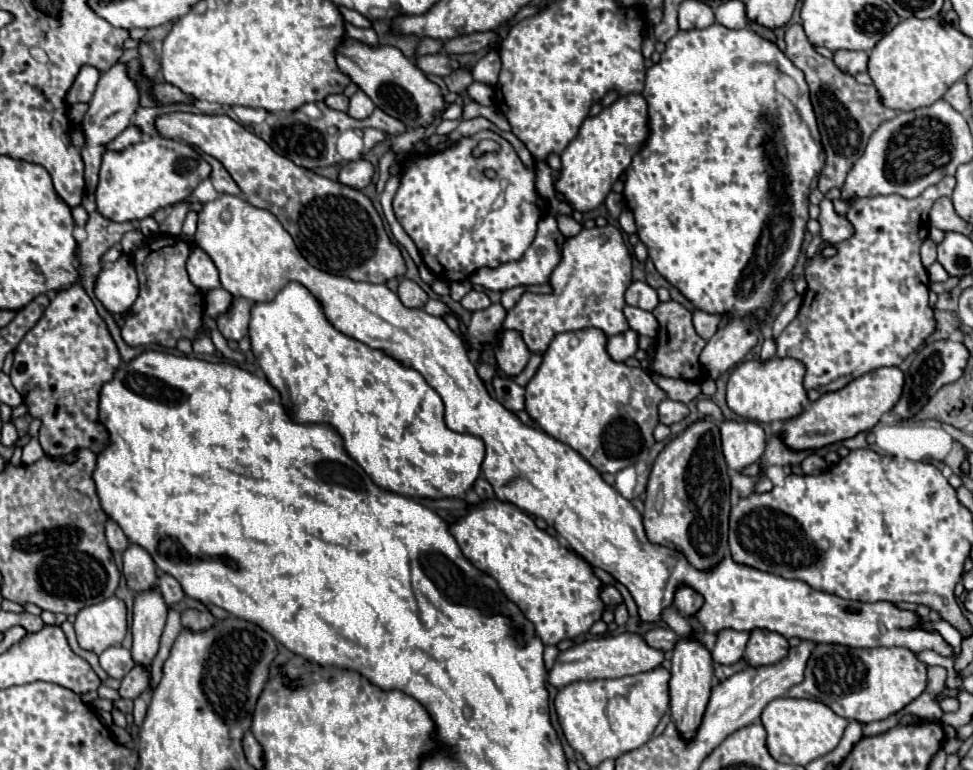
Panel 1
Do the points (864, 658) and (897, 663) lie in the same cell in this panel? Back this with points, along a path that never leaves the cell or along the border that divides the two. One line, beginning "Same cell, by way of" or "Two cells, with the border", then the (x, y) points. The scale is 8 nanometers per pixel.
Same cell, by way of (880, 655)

